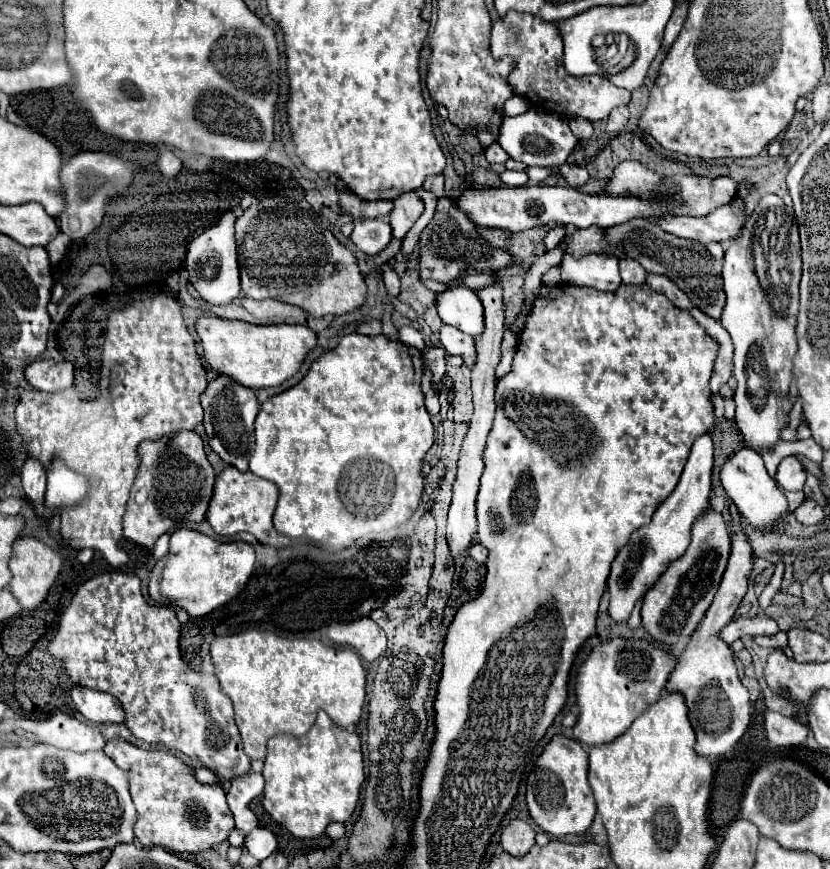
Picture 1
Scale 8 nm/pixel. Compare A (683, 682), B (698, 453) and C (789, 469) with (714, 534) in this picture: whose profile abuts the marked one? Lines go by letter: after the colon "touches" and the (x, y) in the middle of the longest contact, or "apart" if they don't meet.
A: touches (719, 583)
B: touches (685, 549)
C: apart

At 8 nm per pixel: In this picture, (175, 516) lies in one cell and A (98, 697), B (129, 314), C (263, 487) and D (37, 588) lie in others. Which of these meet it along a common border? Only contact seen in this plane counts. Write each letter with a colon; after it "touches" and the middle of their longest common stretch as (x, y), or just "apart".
A: apart
B: touches (140, 459)
C: touches (210, 498)
D: apart

